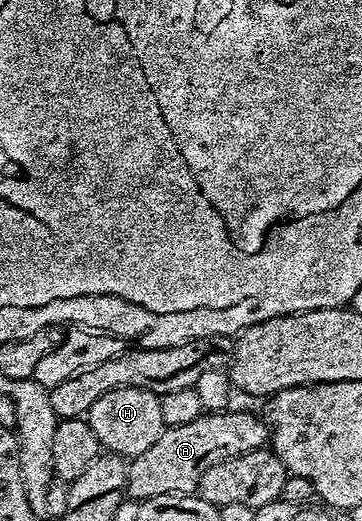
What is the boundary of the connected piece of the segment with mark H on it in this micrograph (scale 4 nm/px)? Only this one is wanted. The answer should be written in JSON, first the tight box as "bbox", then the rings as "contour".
{"bbox":[85,388,166,460],"contour":[[[125,388],[107,392],[95,400],[85,418],[104,449],[129,460],[151,448],[166,427],[160,395],[147,389]]]}

